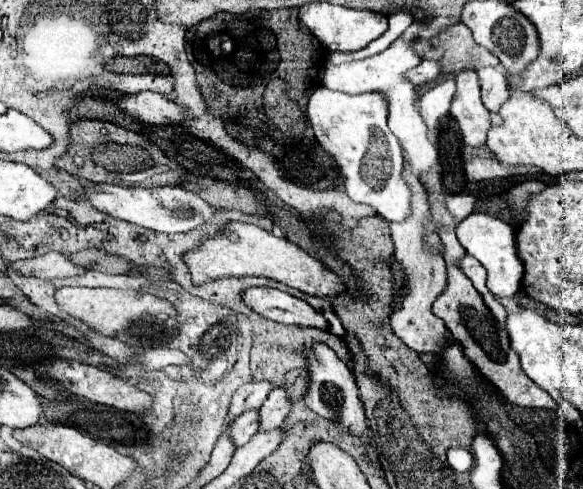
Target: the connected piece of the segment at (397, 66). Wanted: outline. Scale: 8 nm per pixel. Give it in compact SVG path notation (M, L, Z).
M435 16L431 20L421 20L421 22L415 20L387 50L383 50L371 58L365 58L365 60L353 60L353 62L343 62L343 64L327 62L319 70L319 78L321 78L323 86L345 92L345 94L367 92L367 80L377 80L377 90L383 92L383 96L387 100L389 128L399 138L401 148L407 152L407 158L409 158L409 164L411 164L415 176L419 176L425 170L431 170L431 166L437 162L437 148L427 138L427 128L415 106L415 86L407 80L405 74L421 62L421 56L415 52L415 42L431 40L433 36L443 32L443 28L449 28L457 22L459 22L459 18L451 18L451 16L449 18Z

